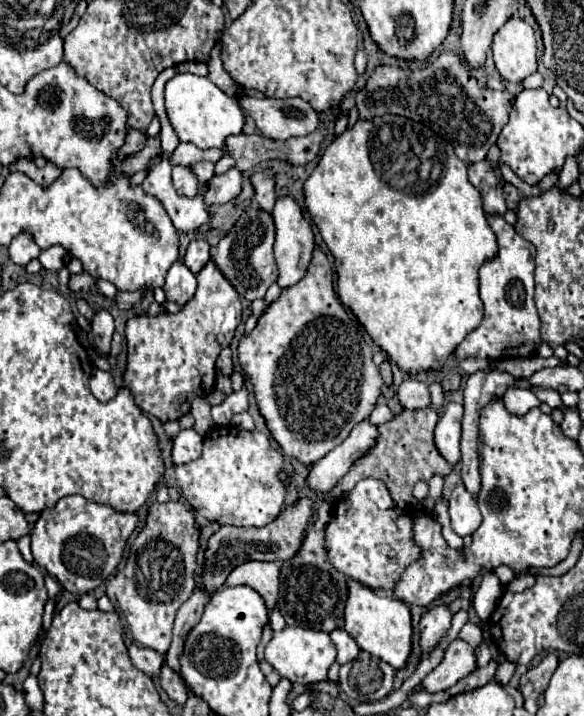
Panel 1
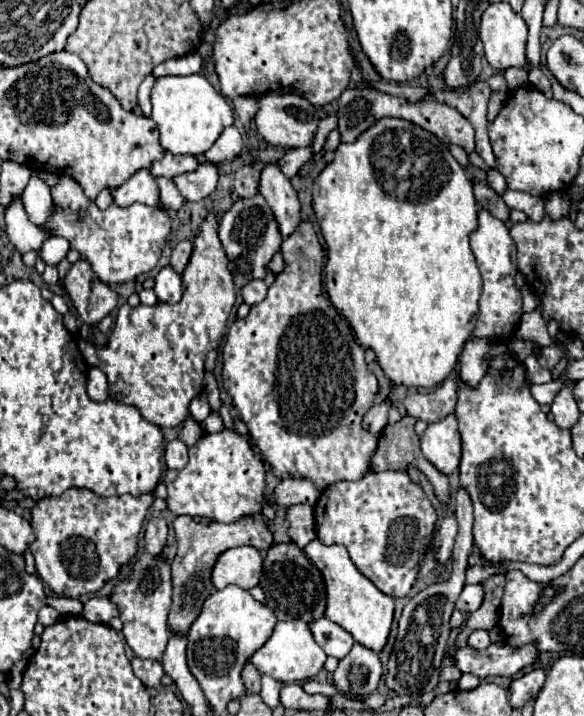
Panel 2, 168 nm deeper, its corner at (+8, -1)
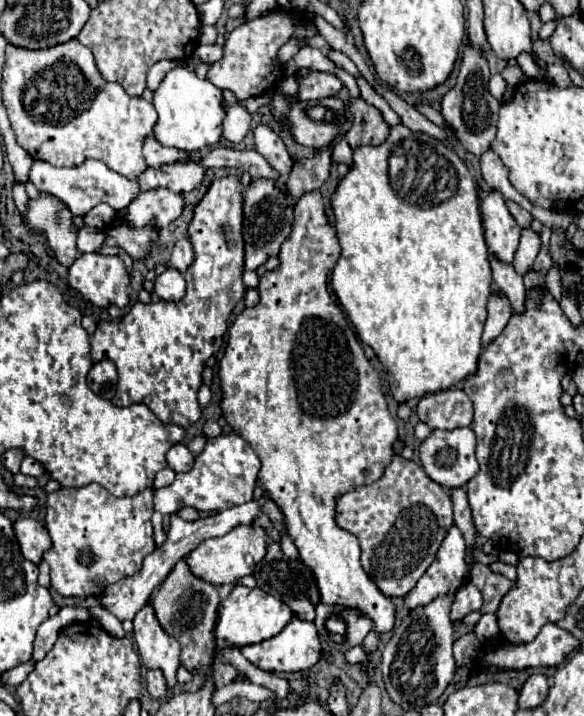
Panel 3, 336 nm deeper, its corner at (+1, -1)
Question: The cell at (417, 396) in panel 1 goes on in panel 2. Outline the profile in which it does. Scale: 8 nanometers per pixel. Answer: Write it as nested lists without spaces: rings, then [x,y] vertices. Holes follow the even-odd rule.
[[[446,378],[440,388],[432,394],[408,394],[404,398],[404,408],[416,420],[438,422],[444,416],[452,414],[456,408],[456,382],[454,378]]]

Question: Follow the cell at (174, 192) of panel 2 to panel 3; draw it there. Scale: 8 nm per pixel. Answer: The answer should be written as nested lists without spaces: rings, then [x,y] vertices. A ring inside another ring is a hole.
[[[157,188],[139,194],[127,210],[119,210],[117,218],[127,222],[133,228],[143,226],[157,226],[159,230],[169,226],[183,210],[183,196],[177,192],[171,192],[167,188]]]

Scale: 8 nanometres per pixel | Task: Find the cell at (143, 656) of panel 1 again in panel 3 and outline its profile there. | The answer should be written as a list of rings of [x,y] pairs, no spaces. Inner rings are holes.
[[[149,670],[147,672],[147,690],[151,694],[151,698],[163,698],[167,694],[167,684],[163,678],[161,670]]]

